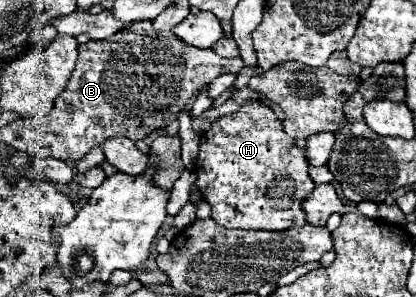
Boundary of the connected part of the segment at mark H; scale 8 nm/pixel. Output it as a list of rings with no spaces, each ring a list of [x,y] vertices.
[[[246,103],[240,111],[220,117],[206,133],[202,133],[194,171],[198,175],[196,185],[200,193],[212,205],[212,219],[226,229],[284,231],[294,225],[306,225],[302,201],[316,187],[308,175],[306,157],[296,147],[294,139],[284,133],[274,111],[262,103]]]

